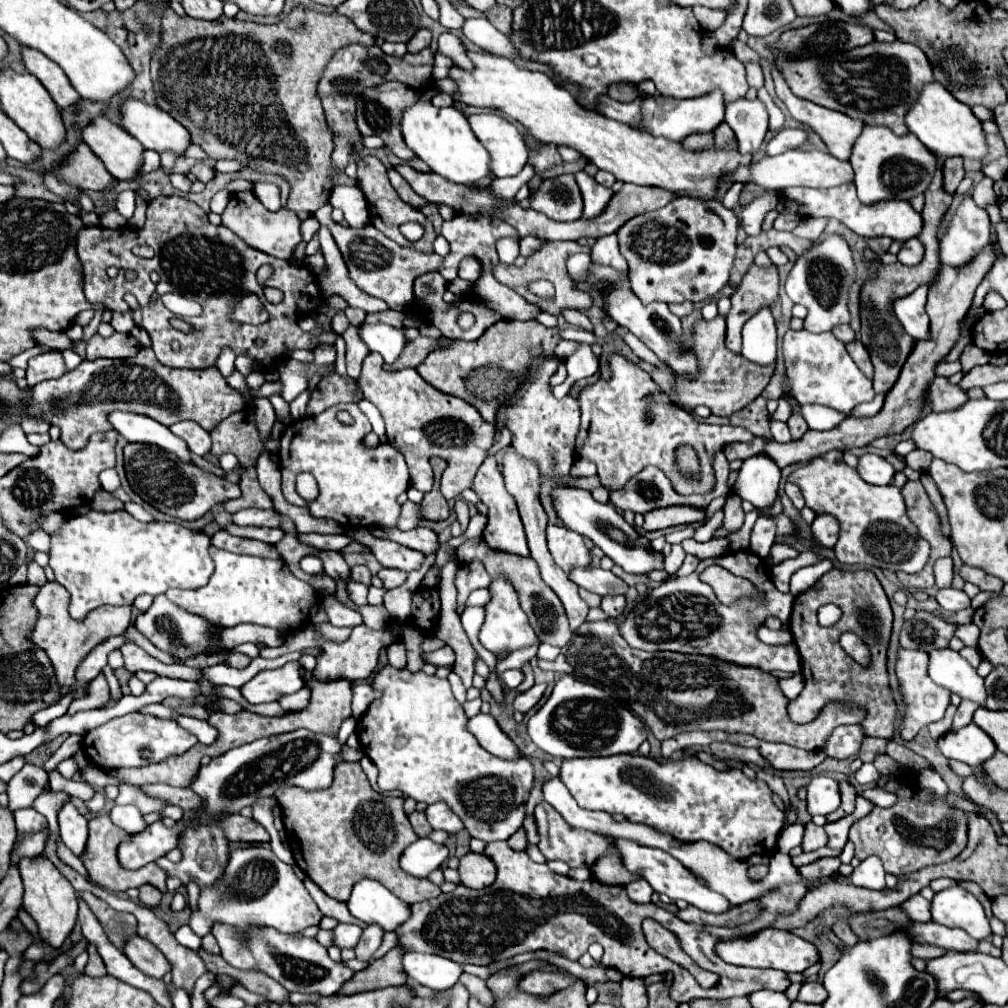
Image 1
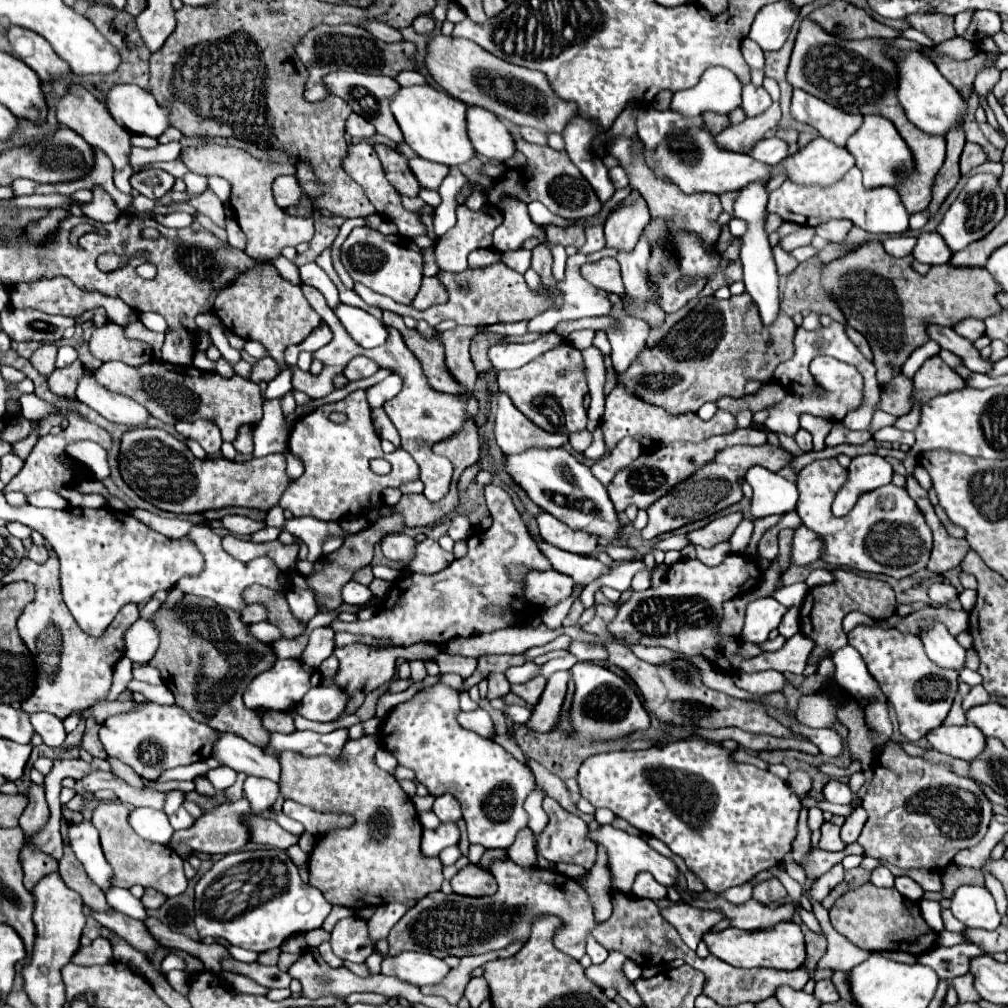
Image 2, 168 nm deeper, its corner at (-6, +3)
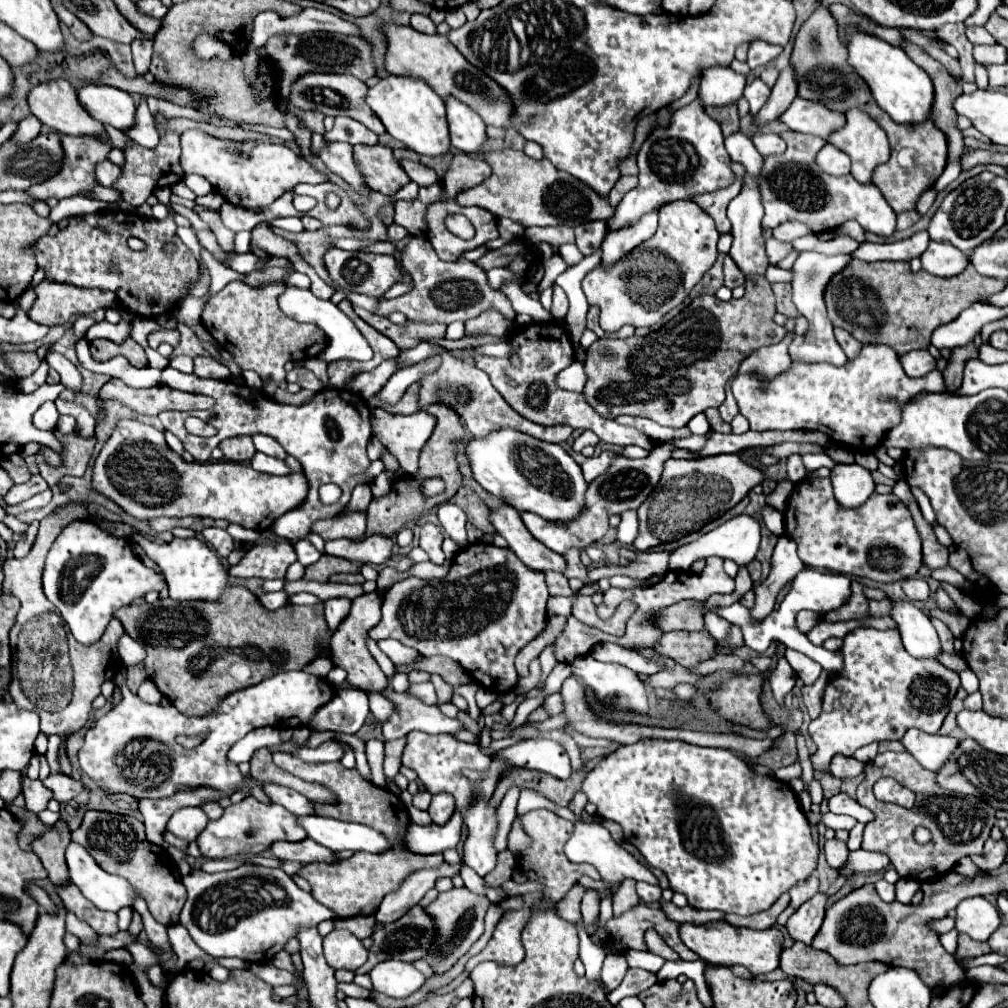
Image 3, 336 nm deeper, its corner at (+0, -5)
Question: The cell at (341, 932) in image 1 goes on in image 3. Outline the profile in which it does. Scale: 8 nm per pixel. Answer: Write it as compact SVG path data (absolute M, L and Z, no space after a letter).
M333 930L323 940L327 962L339 970L357 970L367 962L367 950L349 930Z

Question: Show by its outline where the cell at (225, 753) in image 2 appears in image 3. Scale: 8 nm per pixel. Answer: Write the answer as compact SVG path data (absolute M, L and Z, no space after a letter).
M261 784L261 788L273 802L285 806L295 816L311 816L311 814L315 814L315 808L311 806L311 802L303 794L299 794L299 792L291 790L291 788L285 788L285 786L279 786L279 784Z

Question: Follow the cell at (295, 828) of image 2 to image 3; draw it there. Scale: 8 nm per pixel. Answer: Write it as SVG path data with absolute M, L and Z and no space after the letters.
M247 796L239 804L231 804L225 808L223 816L215 822L209 822L203 834L199 834L197 842L205 858L229 858L229 856L245 856L245 854L261 854L271 848L273 842L301 842L307 838L307 832L297 824L297 816L285 810L279 804L263 804L253 796Z

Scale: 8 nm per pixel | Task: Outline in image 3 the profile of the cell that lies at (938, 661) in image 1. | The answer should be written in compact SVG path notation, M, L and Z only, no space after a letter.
M893 600L893 608L889 614L897 630L901 632L901 640L905 650L915 658L939 658L943 652L939 646L939 638L929 616L909 600Z

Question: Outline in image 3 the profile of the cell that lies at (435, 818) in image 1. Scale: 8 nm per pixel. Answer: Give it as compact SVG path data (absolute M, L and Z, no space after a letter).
M447 792L435 794L427 812L435 824L445 824L451 818L451 814L455 812L455 798Z

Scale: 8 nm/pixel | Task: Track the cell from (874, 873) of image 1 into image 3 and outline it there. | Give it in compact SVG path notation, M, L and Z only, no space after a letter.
M879 880L875 884L875 888L877 888L877 894L881 896L881 900L885 900L885 902L893 902L895 900L895 886L893 884L889 884L885 880Z

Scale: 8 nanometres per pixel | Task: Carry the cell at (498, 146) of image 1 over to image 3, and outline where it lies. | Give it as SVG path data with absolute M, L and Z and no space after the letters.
M457 98L445 100L449 140L459 152L479 152L487 142L483 118Z

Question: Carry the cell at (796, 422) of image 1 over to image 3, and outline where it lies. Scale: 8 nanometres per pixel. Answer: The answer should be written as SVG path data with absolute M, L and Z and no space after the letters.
M791 454L787 458L787 478L793 482L793 484L799 484L807 478L807 470L801 462L801 456L799 454Z

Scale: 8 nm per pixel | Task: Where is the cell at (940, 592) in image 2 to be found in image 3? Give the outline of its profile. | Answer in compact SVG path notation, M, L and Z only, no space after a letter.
M907 578L905 582L901 582L901 586L903 586L903 592L907 594L907 598L911 602L921 602L921 600L925 600L929 596L927 582L923 582L919 578Z

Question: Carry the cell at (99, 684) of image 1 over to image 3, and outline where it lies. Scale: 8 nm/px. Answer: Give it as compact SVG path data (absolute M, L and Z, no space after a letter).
M147 678L141 686L139 686L139 692L137 692L137 696L141 698L141 700L145 700L145 702L155 702L155 704L159 704L161 702L161 698L163 698L163 694L159 692L159 688Z

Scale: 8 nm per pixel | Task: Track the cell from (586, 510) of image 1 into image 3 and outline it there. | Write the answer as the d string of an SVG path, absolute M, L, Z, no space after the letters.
M501 428L485 438L471 438L465 446L473 478L493 496L519 512L529 510L551 522L569 522L583 508L587 482L579 464L559 444L537 440L515 428Z

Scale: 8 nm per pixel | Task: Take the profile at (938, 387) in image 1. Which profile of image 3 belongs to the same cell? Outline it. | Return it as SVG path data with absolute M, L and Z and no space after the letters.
M911 350L903 354L899 360L905 374L911 378L921 378L923 374L935 370L935 358L927 350Z

